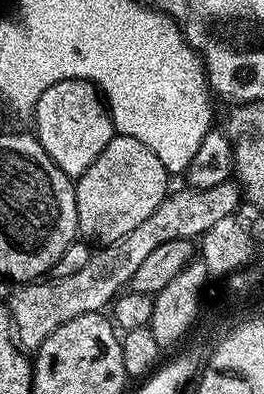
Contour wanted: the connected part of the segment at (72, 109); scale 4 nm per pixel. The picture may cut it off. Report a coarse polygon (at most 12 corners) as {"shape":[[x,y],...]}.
{"shape":[[83,79],[36,101],[32,131],[71,177],[116,134],[106,100]]}

